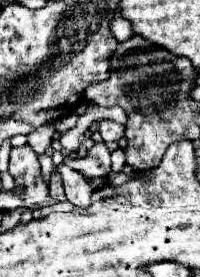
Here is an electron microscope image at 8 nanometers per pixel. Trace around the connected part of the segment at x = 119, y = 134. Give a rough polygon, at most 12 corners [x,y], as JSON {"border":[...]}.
{"border":[[111,120],[99,122],[103,142],[123,138],[125,126]]}

